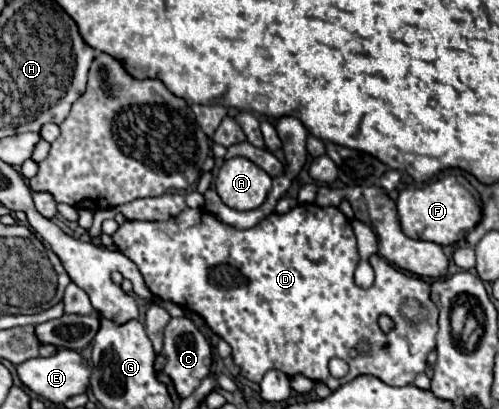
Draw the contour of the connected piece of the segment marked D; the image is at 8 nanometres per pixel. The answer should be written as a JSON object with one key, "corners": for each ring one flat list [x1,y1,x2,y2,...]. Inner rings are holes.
{"corners":[[299,204,299,206,291,208,287,214,277,214,277,212,275,212,275,214,271,214,269,218,263,218,263,222,259,222,257,226,247,228,247,230,233,228,233,226,221,222,219,218,215,218,213,214,203,212,203,210,205,210,205,208,185,208,181,214,173,216,173,218,165,220,165,222,129,222,129,220,127,220,125,224,119,226,119,230,117,230,111,238,113,238,113,244,115,244,127,258,131,258,131,260,139,266,139,270,141,270,141,274,143,274,143,278,145,278,145,284,147,284,147,288,151,290,151,294,153,294,155,298,159,298,159,300,171,300,171,302,175,302,175,304,181,306,181,308,187,306,189,312,195,312,195,314,199,314,201,318,205,318,207,326,209,326,217,336,221,336,221,338,233,348,233,354,231,354,231,356,233,356,233,362,239,366,241,376,245,376,245,378,251,380,251,382,259,382,267,370,277,368,277,370,281,370,281,372,285,372,285,374,289,374,289,376,303,374,303,376,307,376,307,378,311,378,311,380,315,380,315,382,325,382,331,390,335,390,337,386,341,386,341,384,345,384,345,382,349,382,349,380,353,380,353,378,357,378,357,376,361,376,361,374,377,376,377,378,381,378,381,380,383,380,385,384,389,384,389,386,407,386,407,384,411,384,411,382,415,380,417,374,425,372,427,354,435,348,435,336,437,336,437,330,439,330,437,324,435,324,437,306,435,306,435,304,431,302,431,298,429,298,429,282,423,280,423,278,419,278,419,276,405,274,405,272,397,270,395,266,391,266,383,256,373,254,373,256,371,256,371,266,373,266,373,270,375,270,375,284,373,284,371,288,367,288,367,290,359,288,359,286,353,282,353,272,355,272,357,262,359,262,357,242,355,242,355,234,353,234,351,222,343,216,343,212,341,212,339,208,335,208,335,206,323,206,323,208,321,208,321,206,317,206,317,204],[409,298,413,298,413,300,417,300,417,302,421,302,421,304,427,304,427,312,429,312,429,314,427,314,425,320,421,320,421,322,411,322,411,320,407,320,407,318,401,314,401,308,403,308,403,304,405,304],[379,314,387,314,387,316,393,318,395,328,393,328,389,334,385,334,385,332,379,330,379,324,377,324],[359,340,367,340,367,342,371,344,371,352,369,352,367,356,355,354,355,360,351,358,351,362,349,362,349,350,353,352,353,350,355,350,355,344,357,344],[333,356,337,356,337,358,349,362,349,372,347,372,347,376,343,376,343,378,333,378,333,376,329,374,327,364,329,364,329,360,331,360]]}

